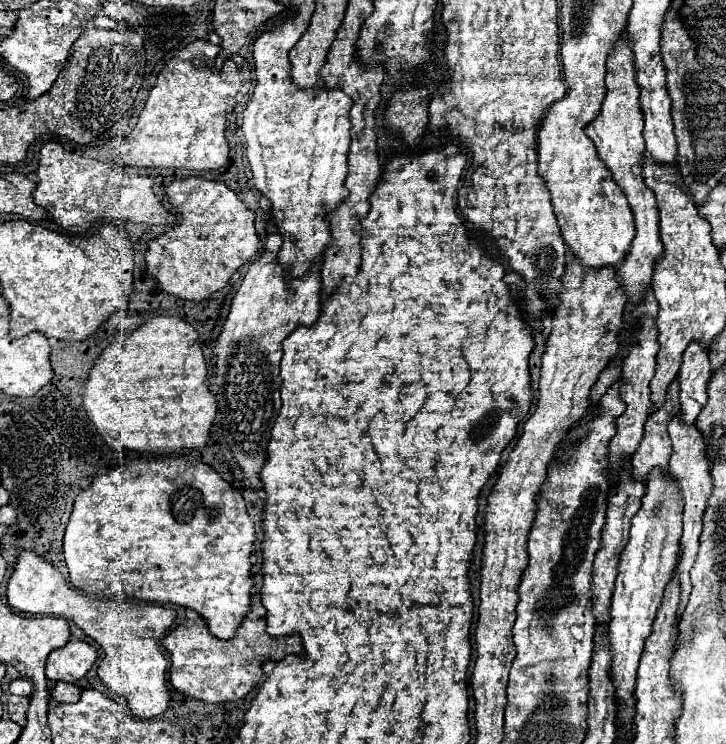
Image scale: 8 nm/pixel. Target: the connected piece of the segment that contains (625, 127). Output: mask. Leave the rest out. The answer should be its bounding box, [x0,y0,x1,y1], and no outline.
[587,38,661,304]

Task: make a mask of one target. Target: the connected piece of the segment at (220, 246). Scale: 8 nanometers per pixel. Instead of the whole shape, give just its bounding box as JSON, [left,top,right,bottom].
[147,176,259,302]

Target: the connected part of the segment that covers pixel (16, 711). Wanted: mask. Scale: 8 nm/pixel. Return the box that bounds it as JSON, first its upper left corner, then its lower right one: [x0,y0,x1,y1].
[9,696,29,722]

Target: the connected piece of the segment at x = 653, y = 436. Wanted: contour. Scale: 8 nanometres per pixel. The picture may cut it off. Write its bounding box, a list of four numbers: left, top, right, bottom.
[631,378,679,482]

